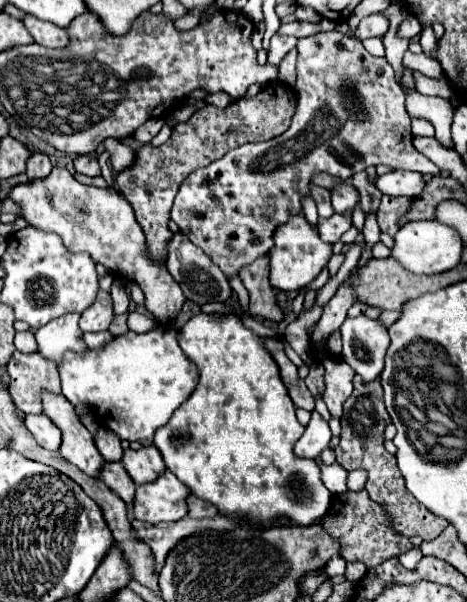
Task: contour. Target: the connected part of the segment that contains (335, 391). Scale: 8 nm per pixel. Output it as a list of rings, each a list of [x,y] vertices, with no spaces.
[[[316,355],[316,359],[326,367],[324,403],[328,405],[328,411],[334,417],[340,417],[342,405],[352,393],[354,369],[350,369],[350,365],[346,365],[340,357],[334,357],[334,355]]]

